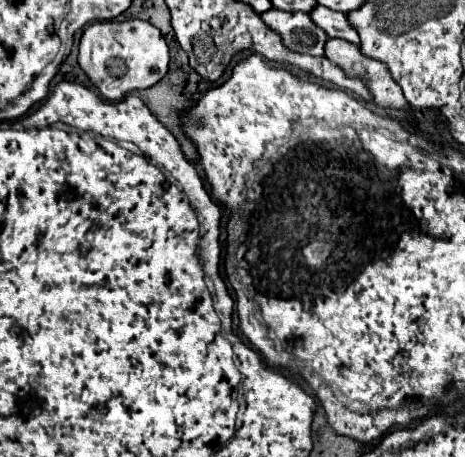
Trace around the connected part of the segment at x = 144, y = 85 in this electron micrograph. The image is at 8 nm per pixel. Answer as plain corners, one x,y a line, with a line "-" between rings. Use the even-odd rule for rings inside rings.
128,19
122,23
100,21
92,23
80,39
78,65
88,75
90,83
108,101
120,101
132,91
142,91
158,83
168,71
168,45
158,27
148,21

